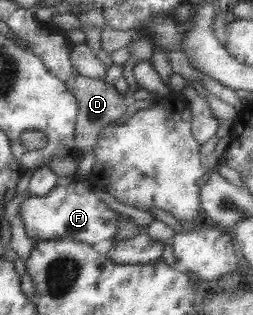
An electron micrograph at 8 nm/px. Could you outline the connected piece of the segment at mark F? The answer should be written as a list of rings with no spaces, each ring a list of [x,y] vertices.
[[[61,180],[44,196],[29,196],[22,200],[17,214],[33,243],[37,240],[68,238],[92,246],[96,242],[112,239],[119,221],[119,214],[89,191],[84,181],[69,183]]]

